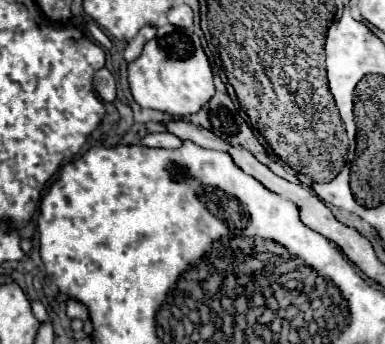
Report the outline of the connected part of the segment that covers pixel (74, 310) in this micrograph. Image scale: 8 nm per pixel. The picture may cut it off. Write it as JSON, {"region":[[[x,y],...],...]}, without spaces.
{"region":[[[70,300],[70,302],[68,302],[66,314],[68,314],[70,318],[88,318],[88,310],[86,310],[86,306],[80,304],[80,302],[76,302],[76,300]]]}

